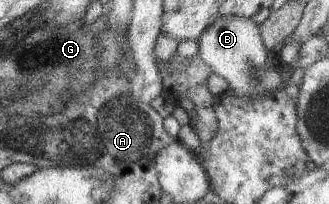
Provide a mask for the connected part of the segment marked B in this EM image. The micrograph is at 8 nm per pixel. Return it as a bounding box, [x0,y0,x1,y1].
[199,16,282,97]

